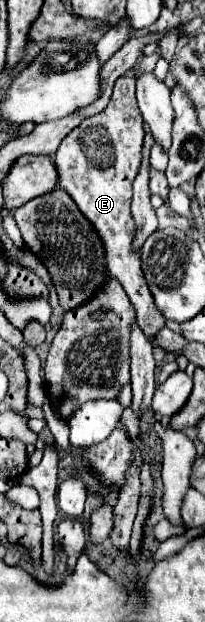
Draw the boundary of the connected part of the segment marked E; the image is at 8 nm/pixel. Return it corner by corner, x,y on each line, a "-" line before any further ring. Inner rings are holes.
121,76
115,82
107,108
91,118
85,118
71,134
67,134
67,138
63,138
55,154
55,168
61,174
61,188
75,200
81,214
91,222
103,242
107,268
123,284
131,304
135,306
139,328
143,334
155,336
165,326
165,318
155,308
153,296
141,272
139,254
133,250
135,220
131,216
131,194
141,162
143,136
143,118
135,98
135,78

